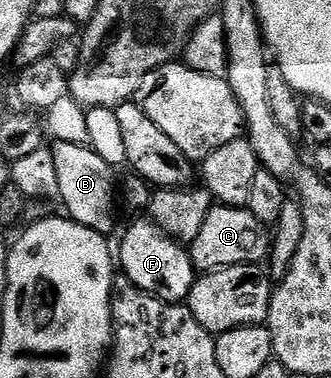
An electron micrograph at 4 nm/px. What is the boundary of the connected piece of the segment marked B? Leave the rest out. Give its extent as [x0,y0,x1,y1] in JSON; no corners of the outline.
[51,140,114,234]

